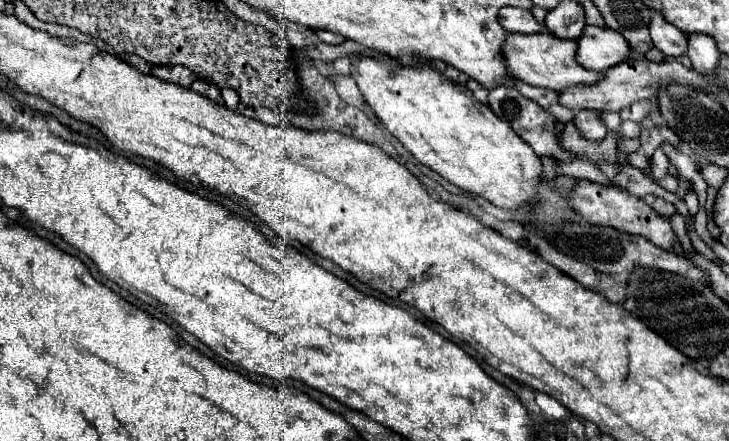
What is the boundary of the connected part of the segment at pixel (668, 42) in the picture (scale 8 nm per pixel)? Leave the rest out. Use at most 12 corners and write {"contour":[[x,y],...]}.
{"contour":[[653,12],[649,30],[665,56],[687,54],[687,36]]}

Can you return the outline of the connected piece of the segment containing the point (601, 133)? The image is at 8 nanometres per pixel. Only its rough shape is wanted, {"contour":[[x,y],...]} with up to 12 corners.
{"contour":[[599,110],[575,112],[575,124],[587,140],[599,142],[607,124]]}

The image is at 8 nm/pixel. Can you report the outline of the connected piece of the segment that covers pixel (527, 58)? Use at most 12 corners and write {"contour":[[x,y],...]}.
{"contour":[[507,34],[507,74],[565,90],[601,74],[575,62],[575,42]]}

